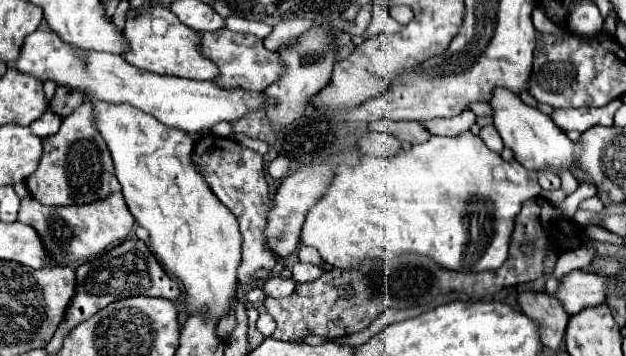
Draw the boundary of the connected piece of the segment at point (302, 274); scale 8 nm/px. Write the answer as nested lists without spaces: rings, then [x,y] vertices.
[[[296,263],[294,267],[292,267],[292,279],[296,281],[296,283],[306,283],[306,281],[314,281],[314,279],[318,279],[322,275],[322,269],[320,267],[316,267],[316,265],[306,265],[306,263]]]

